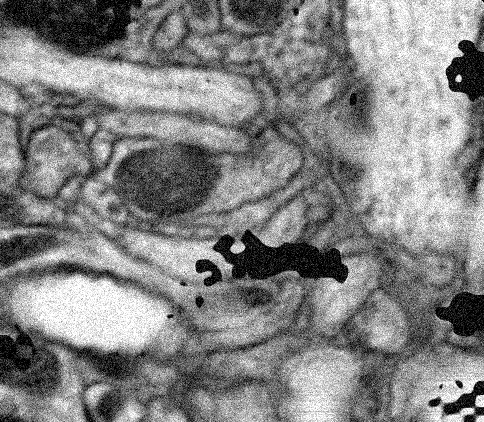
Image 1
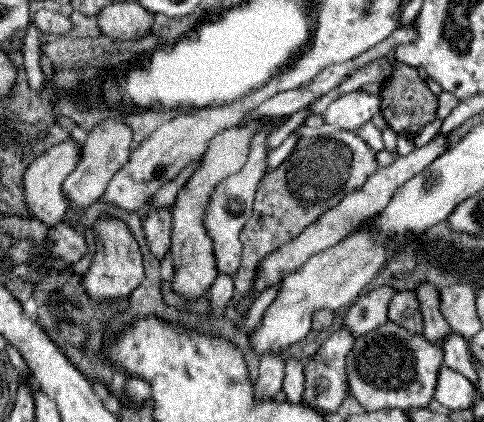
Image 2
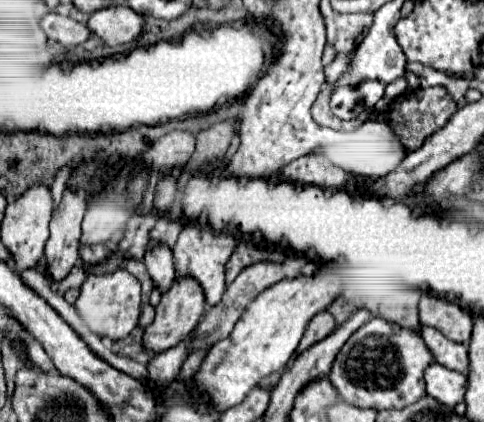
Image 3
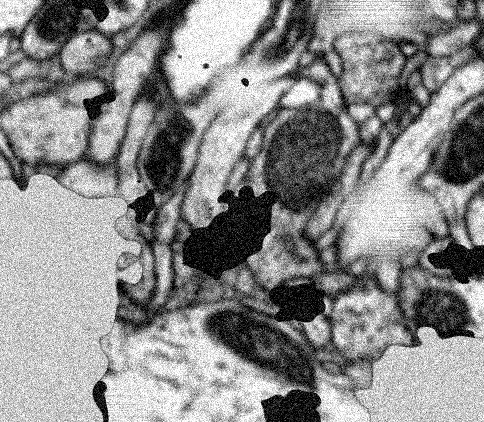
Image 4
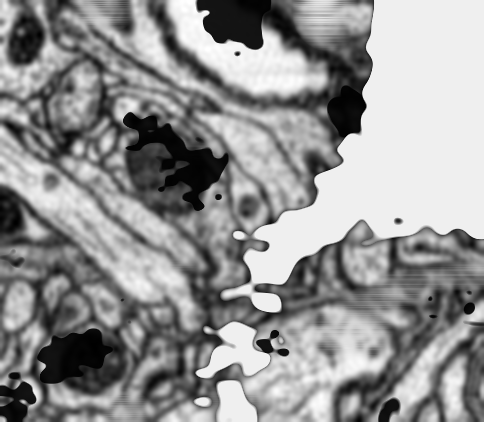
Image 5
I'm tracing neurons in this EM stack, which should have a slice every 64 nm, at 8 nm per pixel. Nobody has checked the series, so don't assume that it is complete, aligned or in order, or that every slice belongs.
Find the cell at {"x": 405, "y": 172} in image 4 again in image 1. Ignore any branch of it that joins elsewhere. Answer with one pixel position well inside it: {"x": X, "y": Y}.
{"x": 227, "y": 97}

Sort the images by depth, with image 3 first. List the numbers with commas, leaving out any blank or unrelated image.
3, 2, 5, 1, 4

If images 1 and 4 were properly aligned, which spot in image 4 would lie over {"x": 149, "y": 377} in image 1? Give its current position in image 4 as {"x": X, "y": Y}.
{"x": 131, "y": 57}

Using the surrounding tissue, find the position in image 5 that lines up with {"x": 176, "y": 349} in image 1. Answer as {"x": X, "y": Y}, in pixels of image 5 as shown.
{"x": 301, "y": 70}

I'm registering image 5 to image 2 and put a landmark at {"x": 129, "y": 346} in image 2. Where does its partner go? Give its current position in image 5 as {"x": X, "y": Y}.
{"x": 354, "y": 346}

